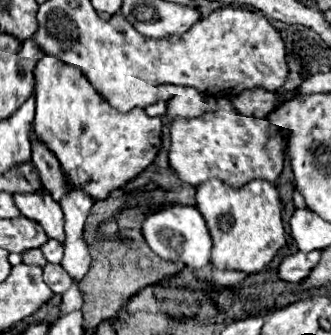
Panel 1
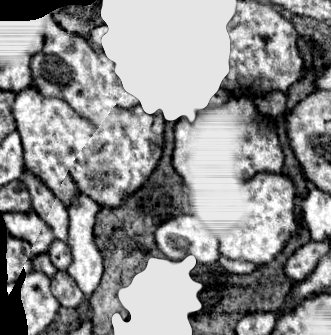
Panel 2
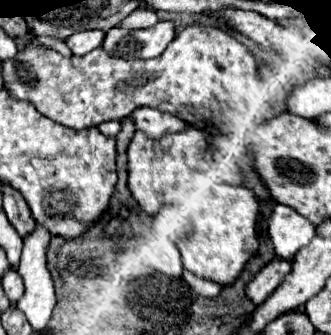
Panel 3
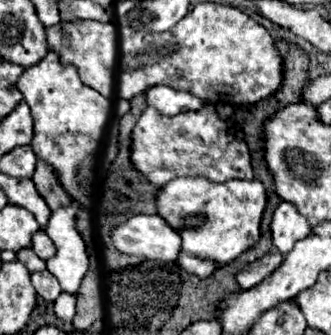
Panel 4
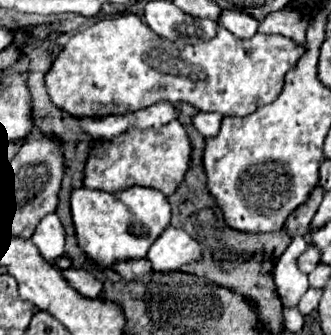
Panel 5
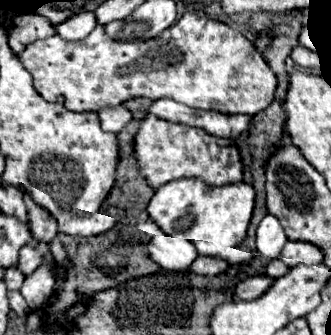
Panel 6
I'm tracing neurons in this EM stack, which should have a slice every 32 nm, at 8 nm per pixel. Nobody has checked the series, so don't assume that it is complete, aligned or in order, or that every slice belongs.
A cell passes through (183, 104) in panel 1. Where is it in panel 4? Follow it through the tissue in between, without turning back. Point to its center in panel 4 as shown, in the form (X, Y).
(170, 103)

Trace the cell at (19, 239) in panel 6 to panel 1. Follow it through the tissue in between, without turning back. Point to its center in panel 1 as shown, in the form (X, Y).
(18, 235)

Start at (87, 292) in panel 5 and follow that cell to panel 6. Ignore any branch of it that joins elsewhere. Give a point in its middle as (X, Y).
(252, 288)

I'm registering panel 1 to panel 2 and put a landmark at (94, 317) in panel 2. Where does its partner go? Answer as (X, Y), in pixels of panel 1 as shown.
(83, 305)

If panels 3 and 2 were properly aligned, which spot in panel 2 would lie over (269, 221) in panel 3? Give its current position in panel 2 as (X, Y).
(306, 206)

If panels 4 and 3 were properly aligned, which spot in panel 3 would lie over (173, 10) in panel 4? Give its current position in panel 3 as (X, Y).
(161, 36)

